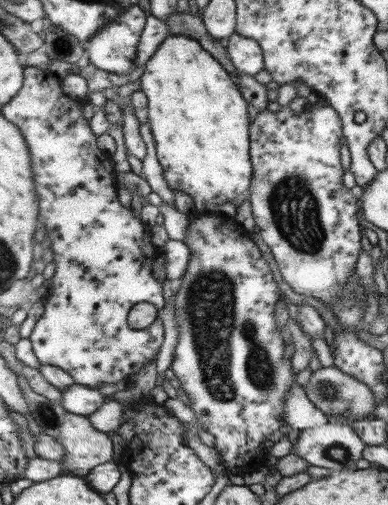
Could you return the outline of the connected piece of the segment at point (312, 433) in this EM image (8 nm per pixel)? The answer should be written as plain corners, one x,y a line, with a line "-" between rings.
328,422
301,430
291,454
301,456
310,466
353,470
365,448
366,444
351,425

